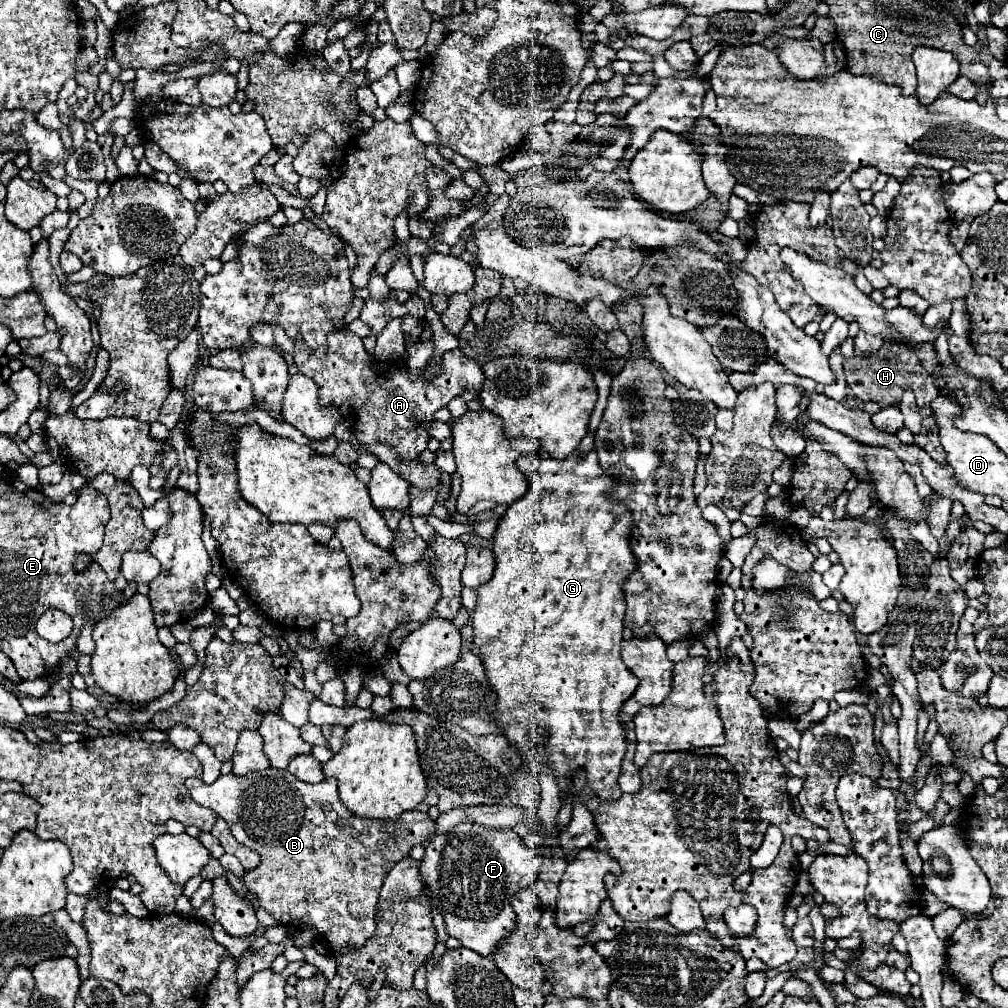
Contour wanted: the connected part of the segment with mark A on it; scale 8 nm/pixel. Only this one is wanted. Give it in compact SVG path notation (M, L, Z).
M338 329L334 333L328 335L328 343L326 347L318 347L318 349L310 349L304 345L304 341L298 337L294 341L294 363L298 367L300 373L304 373L306 377L310 377L316 385L318 385L318 397L320 397L320 405L332 405L336 409L340 409L344 403L354 411L356 415L356 427L354 427L354 435L360 443L388 443L392 445L402 459L416 459L428 445L430 435L428 435L428 427L434 421L434 413L442 407L448 405L448 401L452 397L462 395L464 389L474 389L480 391L482 383L484 383L484 373L480 369L480 365L466 357L460 349L452 349L446 351L442 355L440 361L440 371L434 375L434 379L426 379L426 367L420 369L420 373L416 377L410 375L408 367L402 365L390 365L390 363L380 363L376 361L362 345L362 339L352 335L348 329Z

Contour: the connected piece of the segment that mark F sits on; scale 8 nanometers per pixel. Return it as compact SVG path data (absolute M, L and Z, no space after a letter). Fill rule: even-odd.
M464 821L454 829L432 837L432 841L426 845L426 853L420 863L420 875L430 887L432 905L442 913L448 935L460 939L464 947L480 955L490 955L494 953L496 945L516 927L512 897L518 889L538 879L542 861L544 857L538 851L524 845L524 841L512 829L488 829L484 825Z

